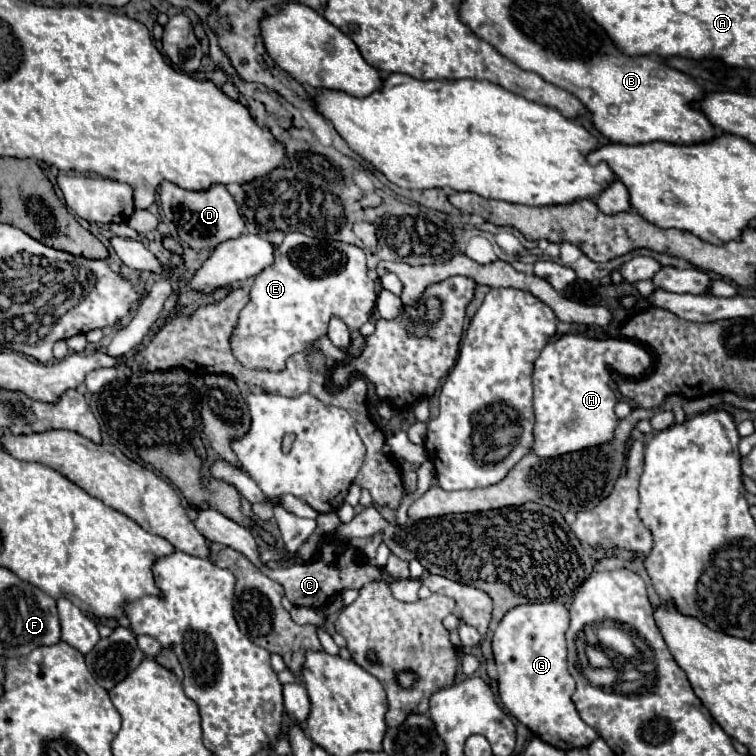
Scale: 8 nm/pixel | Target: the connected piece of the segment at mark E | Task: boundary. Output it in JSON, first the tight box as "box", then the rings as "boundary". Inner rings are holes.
{"box":[231,232,375,372],"boundary":[[[289,232],[287,238],[275,248],[275,262],[255,276],[249,292],[249,302],[239,312],[237,326],[231,334],[231,352],[245,368],[269,372],[285,370],[289,356],[303,352],[317,338],[323,338],[327,334],[327,324],[333,316],[341,318],[347,324],[349,332],[359,330],[369,320],[375,308],[375,300],[375,282],[367,276],[365,252],[359,246],[335,240],[317,240],[301,232]]]}

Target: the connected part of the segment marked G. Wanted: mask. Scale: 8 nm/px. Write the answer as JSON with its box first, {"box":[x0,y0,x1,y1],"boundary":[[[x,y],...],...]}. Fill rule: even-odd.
{"box":[493,604,599,752],"boundary":[[[525,604],[509,610],[493,636],[501,702],[537,738],[565,752],[589,746],[599,738],[597,732],[581,720],[571,700],[575,680],[567,670],[567,626],[569,610],[563,604]]]}

